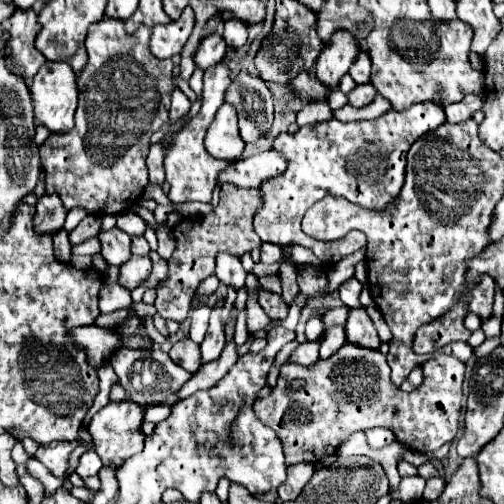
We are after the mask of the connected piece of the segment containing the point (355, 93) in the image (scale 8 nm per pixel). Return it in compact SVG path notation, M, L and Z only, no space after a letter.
M368 84L368 86L356 86L348 96L350 96L350 104L354 108L364 108L364 106L368 106L374 100L376 88L372 84Z

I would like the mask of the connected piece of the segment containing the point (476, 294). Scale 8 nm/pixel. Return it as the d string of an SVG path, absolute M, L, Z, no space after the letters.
M484 276L482 282L472 290L468 292L468 306L470 306L470 312L476 312L480 314L482 320L488 318L488 314L492 312L492 304L494 304L494 288L496 284L492 282L492 278Z

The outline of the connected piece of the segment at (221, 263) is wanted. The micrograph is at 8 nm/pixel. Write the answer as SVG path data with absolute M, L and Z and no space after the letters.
M218 254L216 258L216 276L222 284L240 290L244 288L246 282L246 272L240 264L240 258L232 256L232 254Z

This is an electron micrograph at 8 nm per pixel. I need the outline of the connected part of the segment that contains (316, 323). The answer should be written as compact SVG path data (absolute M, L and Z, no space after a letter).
M312 316L306 322L306 338L320 338L322 334L322 316Z

